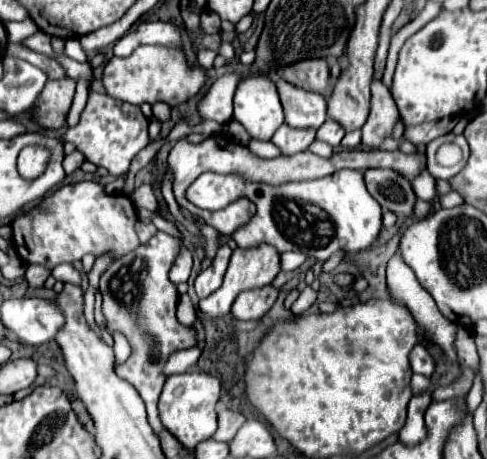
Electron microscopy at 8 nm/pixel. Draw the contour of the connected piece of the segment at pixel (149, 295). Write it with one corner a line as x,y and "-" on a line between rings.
159,231
149,239
149,243
139,245
135,251
115,259
101,275
99,285
99,291
103,295
103,315
107,319
107,331
125,333
133,347
133,353
127,359
127,363
115,365
115,373
137,389
137,393
147,405
149,423
155,429
155,433
159,433
163,427
157,411
159,395
165,383
165,377
161,377
161,369
173,351
189,349
195,345
195,331
177,323
175,309
179,295
177,287
167,277
181,249
181,239

